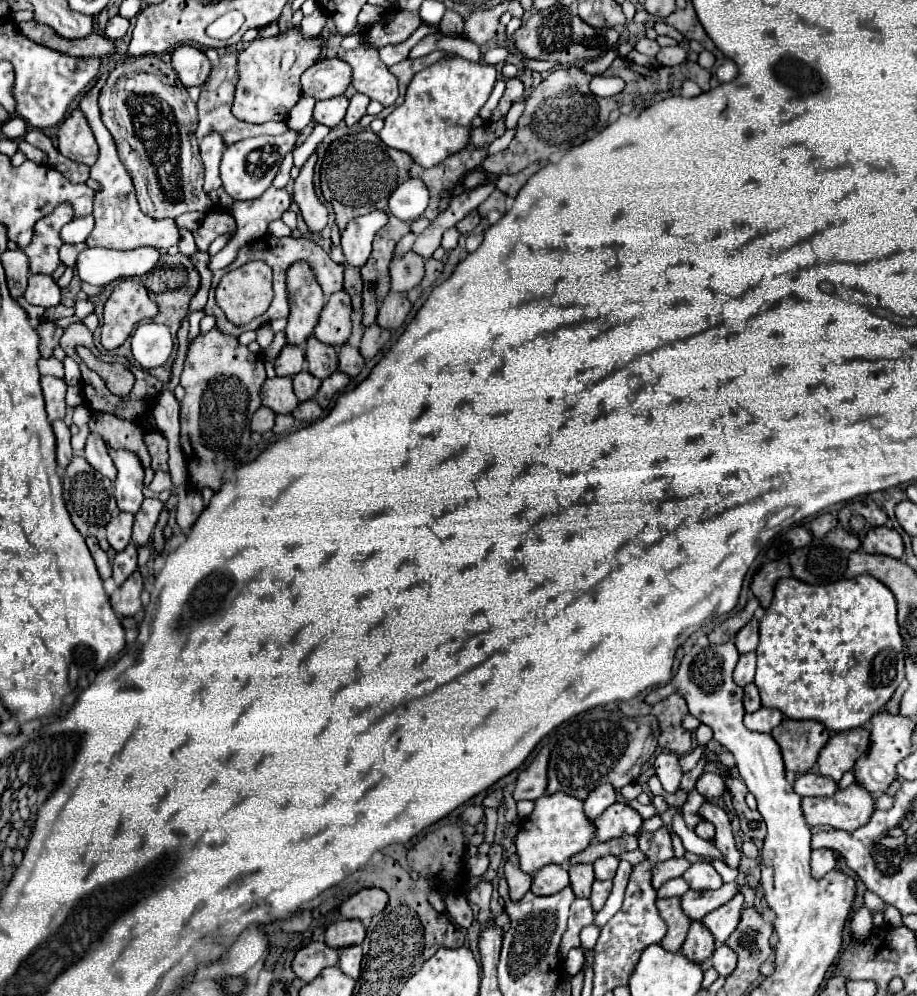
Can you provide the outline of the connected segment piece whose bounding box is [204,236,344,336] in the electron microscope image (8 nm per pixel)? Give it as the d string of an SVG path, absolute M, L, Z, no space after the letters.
M268 236L268 242L262 238L262 244L246 244L246 246L242 246L240 252L238 252L238 256L236 256L236 260L234 260L228 268L214 272L212 288L218 286L218 280L220 280L220 276L222 276L224 272L230 272L232 268L238 268L238 266L242 266L242 264L246 264L246 262L252 262L252 260L262 260L262 262L266 262L268 266L272 266L272 270L274 270L274 292L276 292L276 294L274 294L272 306L270 306L262 316L254 318L252 322L248 322L248 324L244 324L244 326L236 326L236 324L232 324L232 322L226 320L224 312L220 310L220 306L218 306L216 300L214 300L214 290L210 292L208 304L206 304L206 308L204 308L206 314L214 314L214 316L216 316L218 324L222 324L222 332L232 332L232 336L240 336L240 334L246 332L246 330L256 330L256 328L260 328L260 326L272 322L272 320L278 320L278 318L288 318L290 306L288 306L288 294L286 294L286 270L288 270L294 262L306 262L306 264L310 264L310 268L314 270L316 280L318 280L318 284L322 286L326 298L330 298L334 292L342 290L344 264L336 264L336 262L328 256L328 252L326 252L320 244L316 244L310 236L300 236L300 238L290 238L290 236L288 236L288 238L274 238L274 236Z

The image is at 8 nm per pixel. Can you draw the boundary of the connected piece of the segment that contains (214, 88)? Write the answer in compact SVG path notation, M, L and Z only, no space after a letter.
M226 52L220 62L212 68L208 80L202 86L202 94L196 102L198 106L198 130L196 130L196 138L202 140L202 136L206 136L206 132L222 132L226 146L234 144L242 138L250 138L250 136L262 136L262 134L282 134L286 130L285 121L269 121L266 124L248 124L242 120L238 120L236 116L232 116L231 107L233 104L235 88L238 81L238 53Z

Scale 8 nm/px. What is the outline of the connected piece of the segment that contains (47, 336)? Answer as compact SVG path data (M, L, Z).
M42 320L38 326L36 326L42 342L40 342L40 350L42 350L42 356L44 358L50 358L54 348L58 346L64 330L56 324L56 322L50 322L50 320Z

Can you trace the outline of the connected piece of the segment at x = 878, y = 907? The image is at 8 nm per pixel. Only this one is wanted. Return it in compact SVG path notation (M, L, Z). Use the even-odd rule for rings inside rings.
M866 892L866 896L864 896L864 904L866 904L866 908L868 908L872 914L886 910L886 904L884 904L880 898L876 898L874 894L870 894L870 892Z

